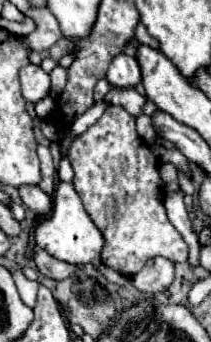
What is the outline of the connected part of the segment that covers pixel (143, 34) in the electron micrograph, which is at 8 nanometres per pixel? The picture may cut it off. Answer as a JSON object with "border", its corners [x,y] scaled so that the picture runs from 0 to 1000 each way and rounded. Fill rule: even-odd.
{"border":[[[678,70],[649,76],[649,88],[640,88],[640,111],[649,111],[668,129],[687,129],[687,135],[716,135],[716,140],[735,140],[735,146],[763,146],[763,140],[754,140],[754,123],[697,99],[697,88],[687,88]]]}

